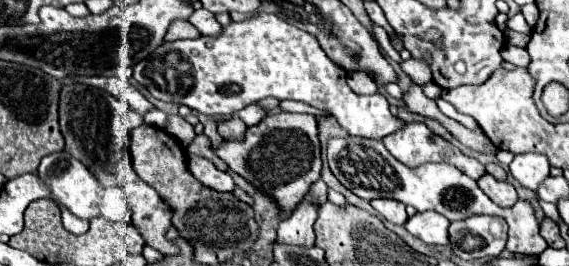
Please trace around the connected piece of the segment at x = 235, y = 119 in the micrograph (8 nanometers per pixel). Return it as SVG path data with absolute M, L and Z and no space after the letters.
M234 113L222 121L218 121L218 133L224 139L242 139L246 133L246 125L242 123L242 119Z

